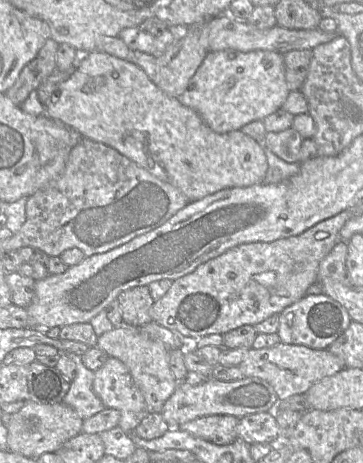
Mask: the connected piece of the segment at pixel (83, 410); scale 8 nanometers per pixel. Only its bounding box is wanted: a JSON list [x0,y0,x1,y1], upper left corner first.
[46,338,105,420]

